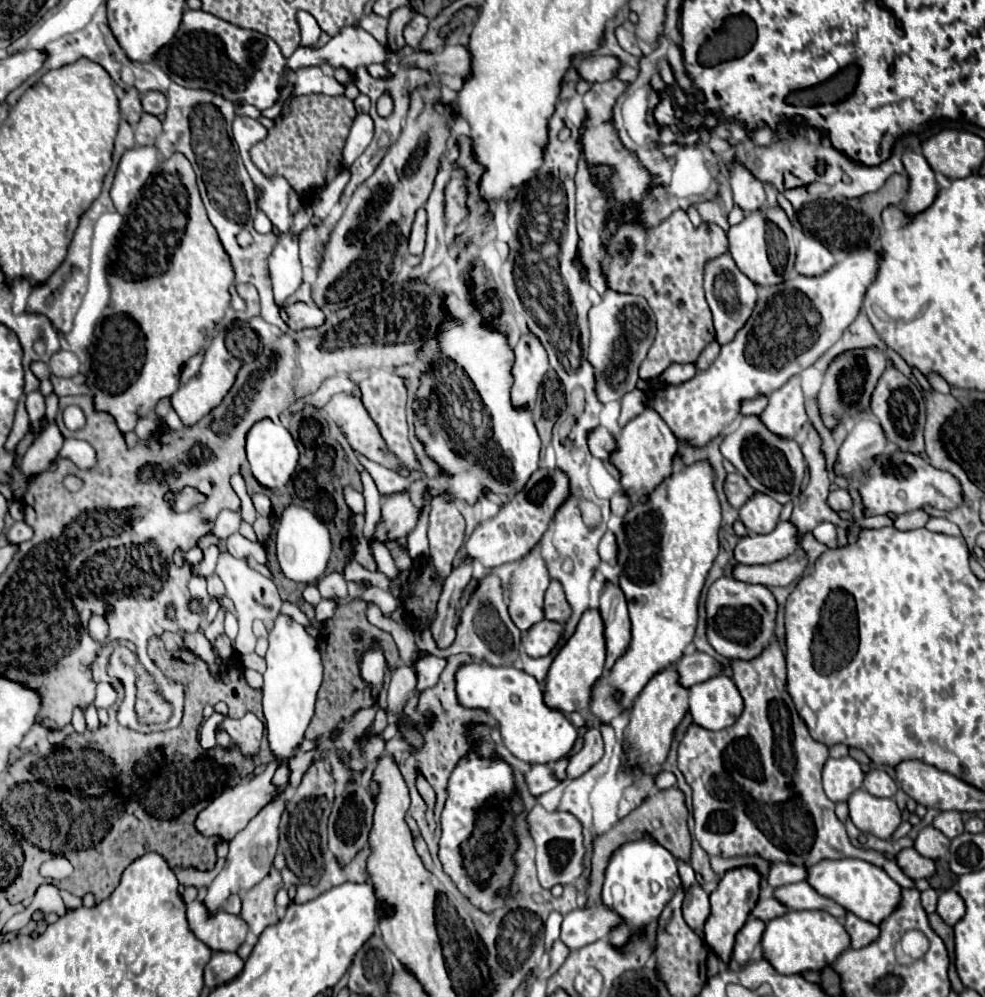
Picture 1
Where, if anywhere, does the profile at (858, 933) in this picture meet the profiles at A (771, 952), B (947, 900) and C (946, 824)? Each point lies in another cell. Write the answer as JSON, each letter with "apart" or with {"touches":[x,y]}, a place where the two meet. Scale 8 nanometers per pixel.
{"A":{"touches":[847,932]},"B":"apart","C":"apart"}

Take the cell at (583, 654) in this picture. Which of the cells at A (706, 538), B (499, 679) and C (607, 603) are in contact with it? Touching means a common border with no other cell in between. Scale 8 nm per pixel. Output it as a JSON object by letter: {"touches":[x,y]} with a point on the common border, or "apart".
{"A":{"touches":[593,688]},"B":{"touches":[552,706]},"C":{"touches":[604,629]}}

